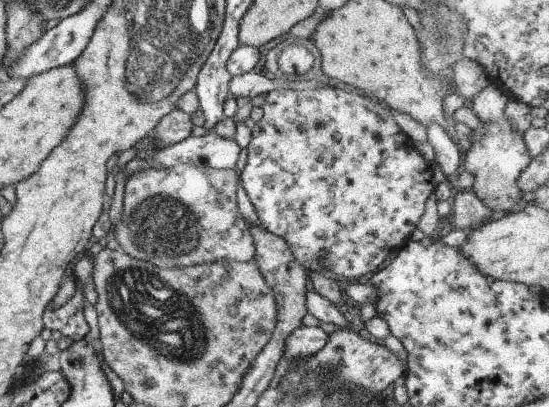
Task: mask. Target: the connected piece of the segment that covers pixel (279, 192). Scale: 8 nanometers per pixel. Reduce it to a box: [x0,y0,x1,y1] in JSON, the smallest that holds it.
[238,87,439,280]

